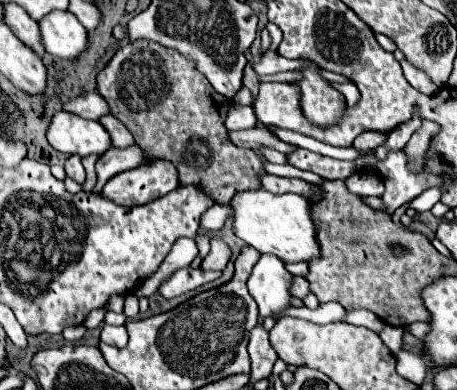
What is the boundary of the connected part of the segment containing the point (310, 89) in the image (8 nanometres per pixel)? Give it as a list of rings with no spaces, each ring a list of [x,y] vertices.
[[[309,62],[309,68],[301,70],[305,74],[305,80],[297,84],[301,88],[301,106],[311,122],[329,126],[341,118],[345,110],[345,98],[333,90],[327,80],[317,74],[317,70],[319,68],[313,62]]]

